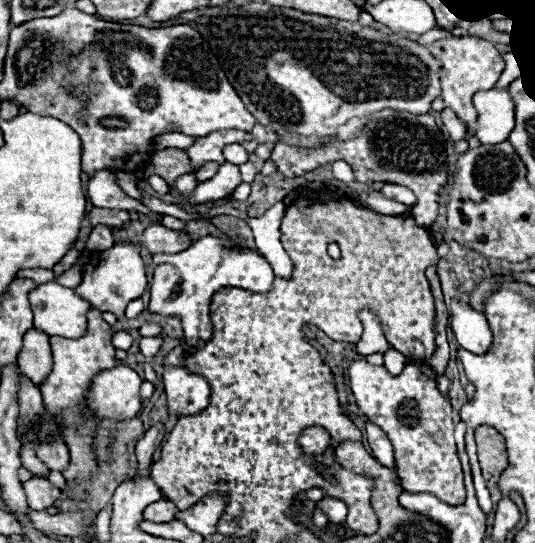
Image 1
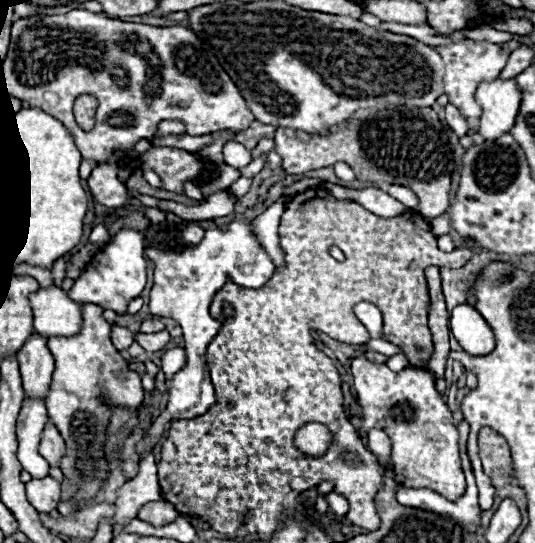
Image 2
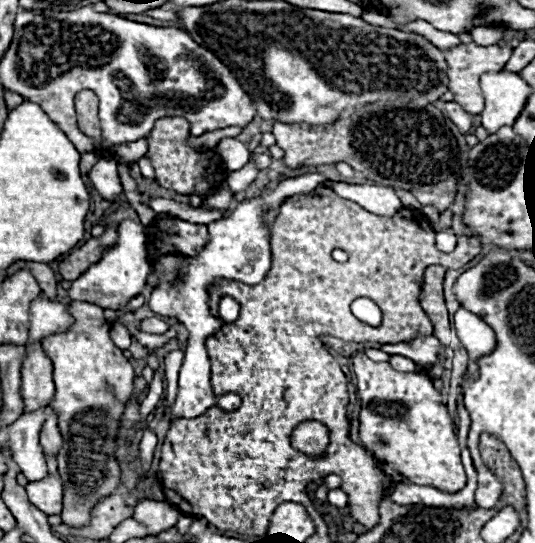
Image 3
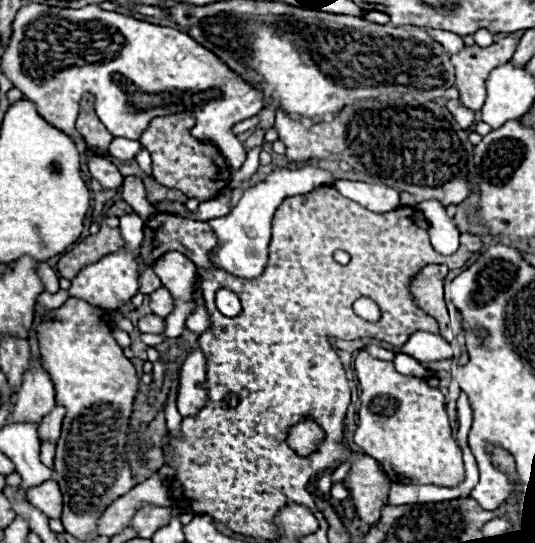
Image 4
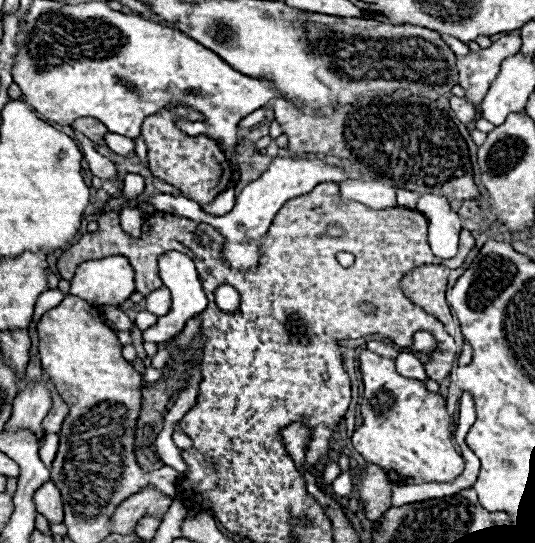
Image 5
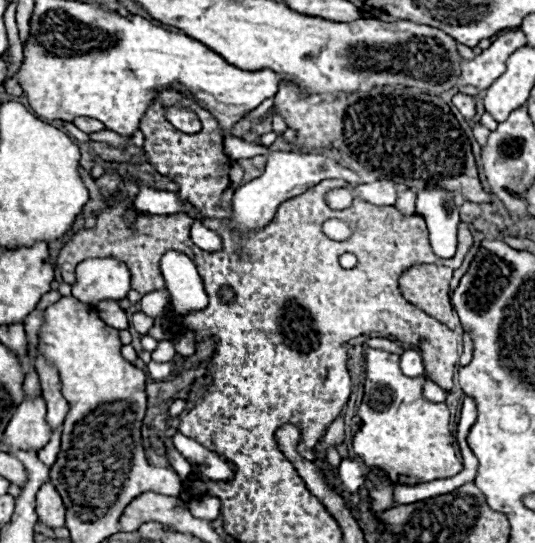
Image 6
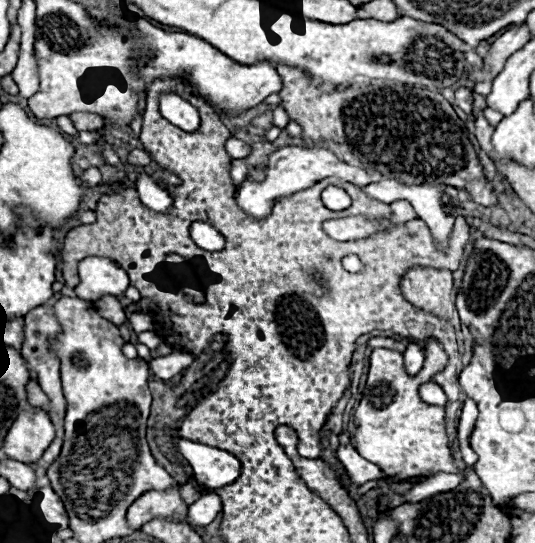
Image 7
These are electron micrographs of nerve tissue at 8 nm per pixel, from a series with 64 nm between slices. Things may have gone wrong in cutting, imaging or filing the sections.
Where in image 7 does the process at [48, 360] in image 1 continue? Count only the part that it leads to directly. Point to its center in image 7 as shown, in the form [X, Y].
[33, 432]

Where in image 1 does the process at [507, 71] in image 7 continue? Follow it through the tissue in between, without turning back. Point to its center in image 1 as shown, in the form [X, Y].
[496, 111]

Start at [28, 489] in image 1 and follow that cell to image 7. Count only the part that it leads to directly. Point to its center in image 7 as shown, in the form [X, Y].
[48, 510]

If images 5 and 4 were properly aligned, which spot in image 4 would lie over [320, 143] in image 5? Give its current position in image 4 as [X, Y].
[320, 143]

